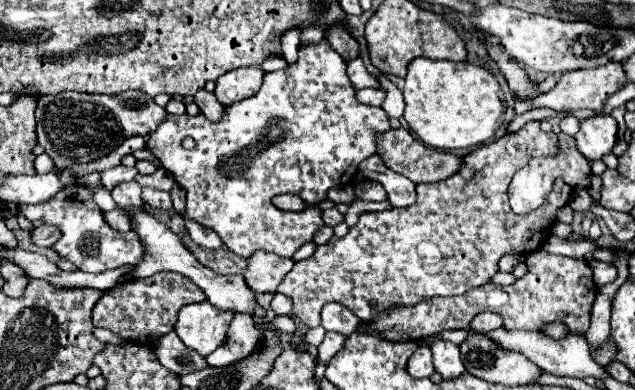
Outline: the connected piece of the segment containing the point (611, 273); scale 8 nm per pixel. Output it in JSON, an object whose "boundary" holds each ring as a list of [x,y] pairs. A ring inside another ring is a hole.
{"boundary":[[[589,260],[589,266],[593,270],[593,280],[597,286],[603,286],[607,282],[613,282],[617,278],[617,268],[613,264],[605,264],[599,260]]]}

